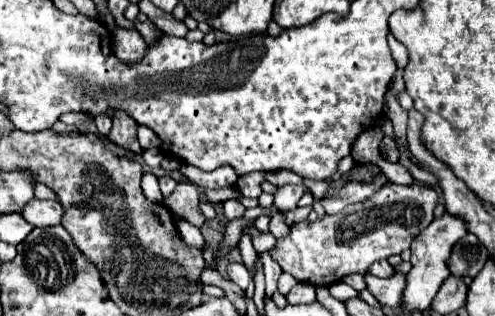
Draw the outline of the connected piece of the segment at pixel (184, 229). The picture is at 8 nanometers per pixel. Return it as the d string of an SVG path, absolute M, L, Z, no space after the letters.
M180 219L180 221L176 223L176 227L178 227L180 237L182 237L188 245L194 245L194 247L198 247L198 249L204 247L204 237L202 237L202 233L200 233L198 227L190 225L190 223L184 221L184 219Z

